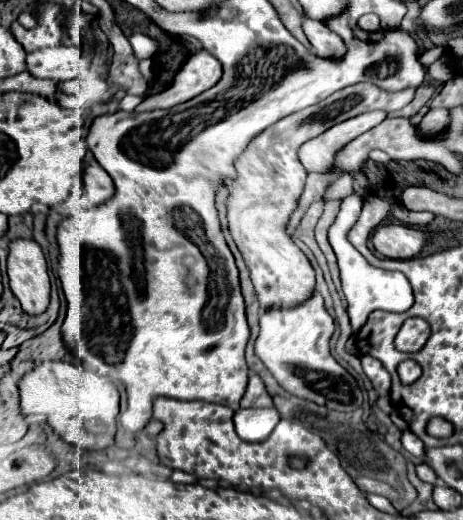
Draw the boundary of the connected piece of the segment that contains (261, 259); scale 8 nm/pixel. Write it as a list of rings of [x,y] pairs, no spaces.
[[[375,84],[347,86],[319,104],[303,108],[275,122],[259,136],[255,136],[243,154],[235,160],[237,176],[233,180],[225,180],[225,188],[229,192],[227,222],[229,232],[249,268],[261,310],[267,310],[271,306],[295,306],[307,300],[315,288],[315,270],[309,258],[301,252],[301,248],[291,240],[287,232],[287,222],[297,208],[307,178],[307,170],[297,156],[299,146],[323,134],[323,130],[363,112],[401,110],[413,100],[415,90],[417,88],[387,92]]]

